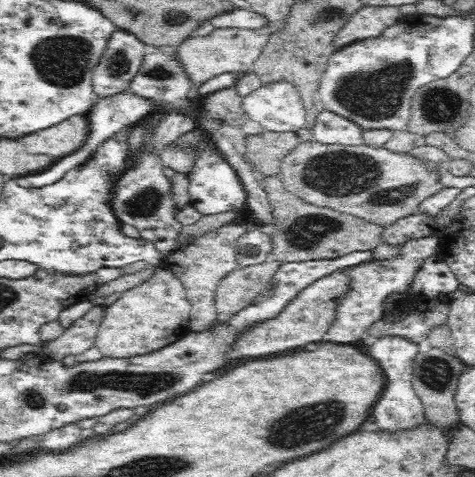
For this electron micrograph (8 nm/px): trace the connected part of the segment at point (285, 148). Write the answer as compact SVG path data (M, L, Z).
M311 129L296 132L270 132L247 136L243 147L244 156L264 177L278 174L279 164L298 144L314 140Z

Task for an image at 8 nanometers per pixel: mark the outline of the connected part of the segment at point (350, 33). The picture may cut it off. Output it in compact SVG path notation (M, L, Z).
M362 6L357 10L342 30L335 34L333 46L338 49L354 41L378 36L402 17L396 6Z

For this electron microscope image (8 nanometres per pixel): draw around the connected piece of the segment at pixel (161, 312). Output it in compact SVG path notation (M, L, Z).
M159 265L146 282L126 290L114 304L105 307L94 345L103 357L130 358L157 351L190 332L192 308L193 304L176 273Z

